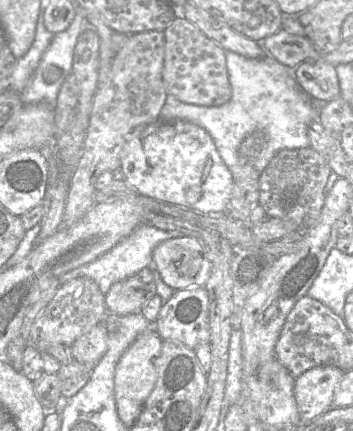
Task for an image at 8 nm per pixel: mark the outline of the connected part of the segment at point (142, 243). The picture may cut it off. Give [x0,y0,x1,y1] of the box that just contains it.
[58,222,189,302]

